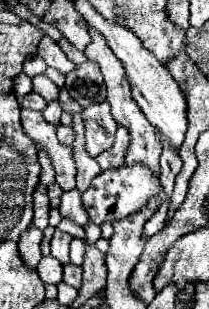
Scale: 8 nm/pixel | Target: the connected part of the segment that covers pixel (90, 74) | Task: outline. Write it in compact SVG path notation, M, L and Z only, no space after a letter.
M95 62L79 64L73 72L69 72L65 76L65 86L67 86L71 98L81 104L81 108L99 104L107 96L101 70Z

